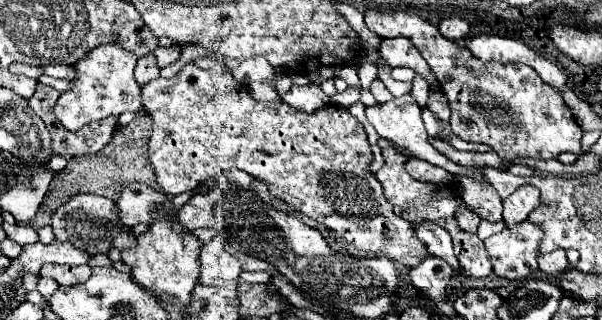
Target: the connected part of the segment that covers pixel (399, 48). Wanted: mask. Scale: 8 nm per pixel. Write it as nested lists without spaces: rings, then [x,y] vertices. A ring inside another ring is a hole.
[[[401,36],[399,38],[385,38],[381,42],[379,54],[387,60],[389,66],[407,66],[407,68],[415,70],[415,74],[419,74],[427,80],[431,92],[441,92],[441,86],[437,82],[435,74],[431,72],[431,68],[427,66],[427,62],[419,54],[419,50],[407,38],[401,38]]]

